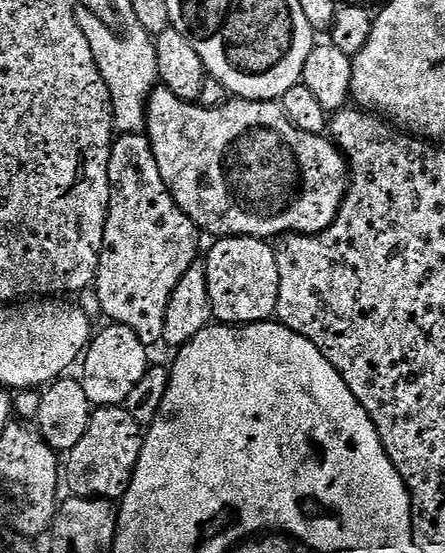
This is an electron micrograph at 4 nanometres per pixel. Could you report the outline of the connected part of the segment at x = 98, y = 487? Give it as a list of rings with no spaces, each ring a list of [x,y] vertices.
[[[102,406],[93,413],[90,425],[84,438],[81,438],[74,449],[68,452],[70,461],[65,461],[64,472],[67,476],[74,476],[70,480],[73,495],[88,496],[91,498],[101,498],[111,502],[121,501],[137,469],[137,462],[141,456],[142,441],[144,439],[144,428],[132,418],[132,414],[125,406]]]

